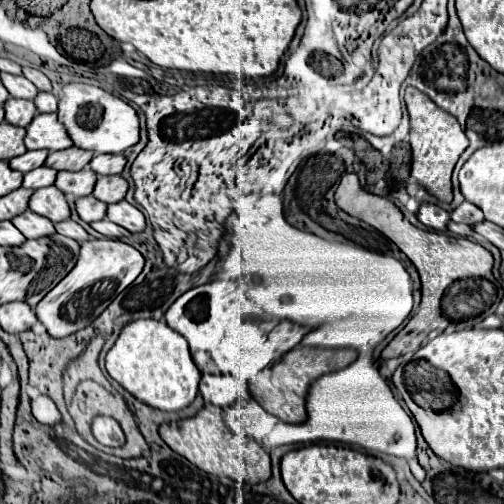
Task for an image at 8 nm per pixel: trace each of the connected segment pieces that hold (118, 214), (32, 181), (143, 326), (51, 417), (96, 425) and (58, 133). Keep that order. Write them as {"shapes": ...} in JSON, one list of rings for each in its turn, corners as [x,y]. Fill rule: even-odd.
{"shapes":[[[[122,200],[118,204],[110,204],[106,210],[106,218],[110,222],[126,228],[128,232],[142,232],[146,226],[144,214],[136,206],[128,204],[126,200]]],[[[40,166],[40,168],[24,174],[22,186],[30,188],[30,190],[38,190],[38,188],[44,188],[44,186],[52,186],[54,178],[56,178],[56,170],[48,168],[48,166]]],[[[152,318],[130,322],[106,354],[106,370],[132,396],[158,410],[182,410],[192,404],[194,396],[198,394],[200,370],[190,358],[188,342],[164,320]]],[[[38,396],[32,400],[32,414],[40,424],[56,424],[60,422],[60,414],[56,410],[56,404],[48,396]]],[[[104,416],[94,418],[92,434],[104,446],[122,446],[124,444],[124,432],[120,430],[120,426],[116,426],[114,418],[104,418]]],[[[38,114],[34,122],[26,128],[24,144],[28,150],[46,148],[54,152],[70,148],[72,140],[68,138],[68,134],[64,134],[64,128],[60,126],[56,114]]]]}

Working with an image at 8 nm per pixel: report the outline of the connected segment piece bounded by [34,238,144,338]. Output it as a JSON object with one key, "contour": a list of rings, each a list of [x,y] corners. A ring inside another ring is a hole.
{"contour":[[[100,238],[86,240],[80,244],[80,258],[76,266],[60,280],[34,308],[36,318],[46,326],[52,338],[66,338],[88,324],[92,324],[102,310],[142,272],[144,258],[142,254],[120,240]]]}

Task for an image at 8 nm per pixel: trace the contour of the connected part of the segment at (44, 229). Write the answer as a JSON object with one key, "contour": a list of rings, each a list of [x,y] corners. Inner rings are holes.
{"contour":[[[30,210],[22,212],[20,216],[12,218],[12,224],[26,236],[26,238],[42,238],[48,234],[54,234],[54,224],[48,222],[48,218],[40,214],[32,214]]]}

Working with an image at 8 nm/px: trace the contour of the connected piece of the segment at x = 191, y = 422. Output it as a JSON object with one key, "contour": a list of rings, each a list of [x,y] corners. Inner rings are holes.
{"contour":[[[204,404],[204,408],[192,416],[184,418],[180,422],[166,422],[160,426],[160,438],[180,456],[196,464],[200,470],[210,474],[220,474],[222,470],[228,478],[234,478],[236,482],[256,484],[270,478],[270,456],[268,452],[248,436],[236,436],[226,426],[224,412],[212,404]]]}

